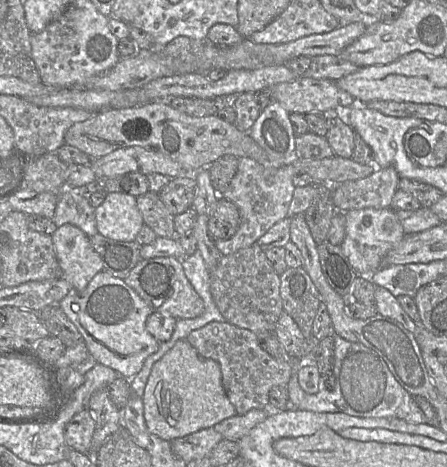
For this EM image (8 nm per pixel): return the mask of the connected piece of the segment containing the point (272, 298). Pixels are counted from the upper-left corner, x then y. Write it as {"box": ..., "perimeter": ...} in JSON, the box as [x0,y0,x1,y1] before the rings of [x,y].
{"box":[210,244,283,333],"perimeter":[[[256,244],[230,255],[222,255],[215,269],[210,269],[213,300],[227,322],[254,333],[274,332],[283,313],[280,276]]]}

